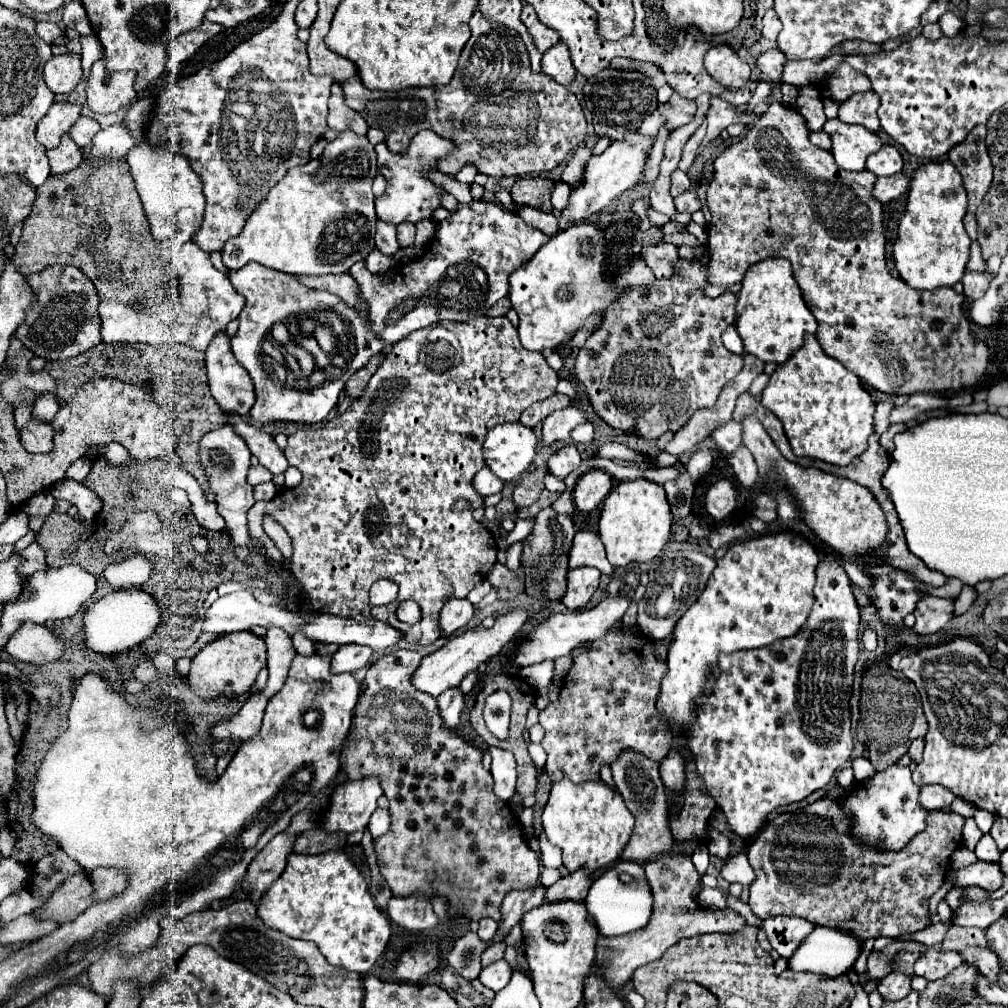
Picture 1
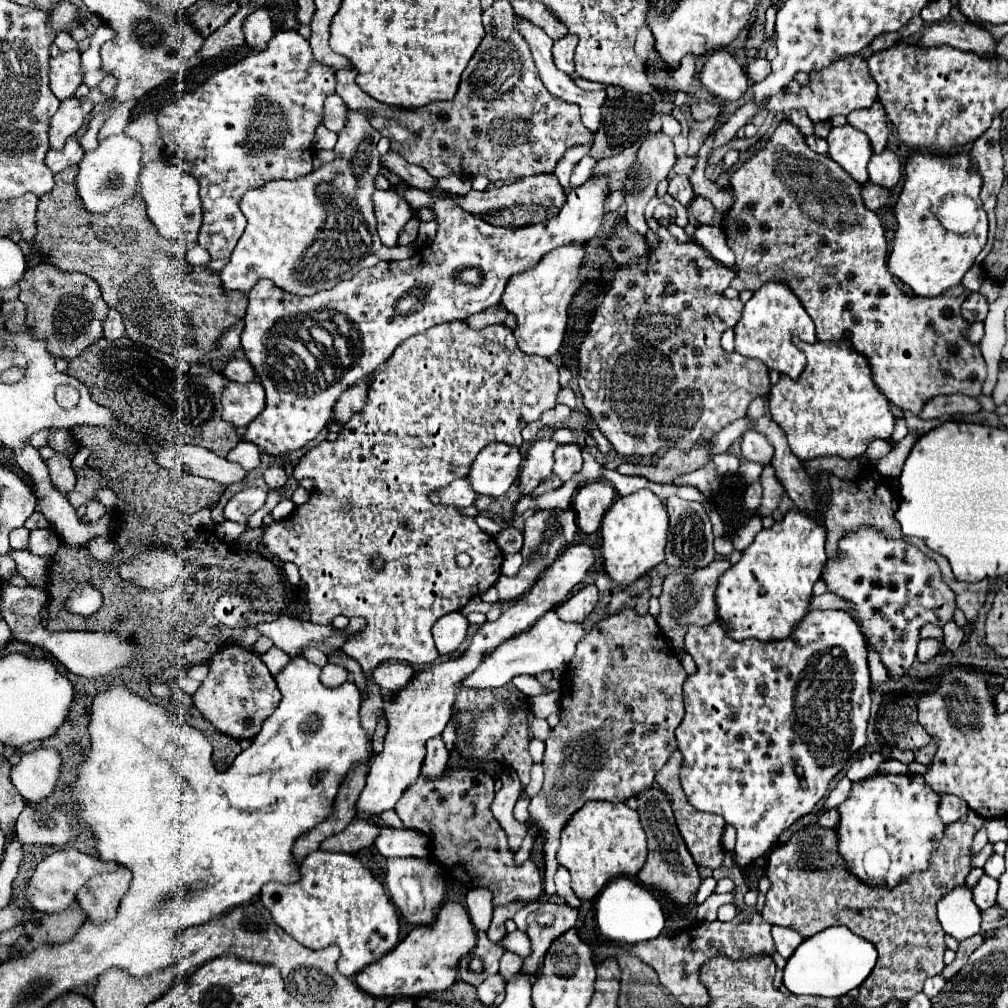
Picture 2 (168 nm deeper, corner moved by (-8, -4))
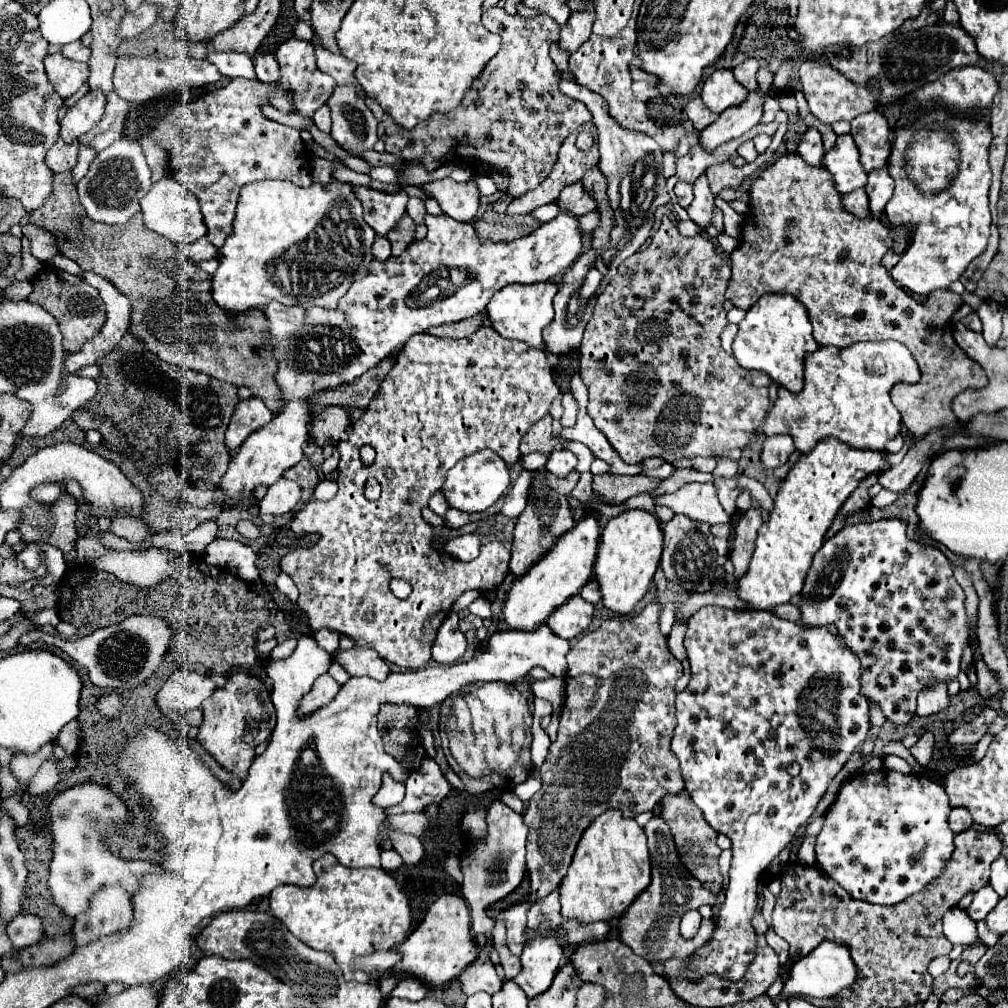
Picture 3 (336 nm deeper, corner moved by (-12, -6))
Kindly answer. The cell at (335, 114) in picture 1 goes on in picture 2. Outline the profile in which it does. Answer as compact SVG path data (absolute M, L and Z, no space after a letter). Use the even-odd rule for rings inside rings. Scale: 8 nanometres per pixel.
M331 94L325 100L325 120L323 124L333 130L333 132L341 132L345 128L345 120L347 120L347 112L349 108L345 106L345 102L341 100L341 96Z

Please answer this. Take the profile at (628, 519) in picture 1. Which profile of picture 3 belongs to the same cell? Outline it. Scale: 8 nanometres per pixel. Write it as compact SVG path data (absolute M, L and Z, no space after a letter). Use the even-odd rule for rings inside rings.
M627 510L607 522L601 532L597 558L593 564L595 580L601 590L601 600L615 616L629 616L637 602L647 594L653 574L663 552L663 530L657 520L643 510Z

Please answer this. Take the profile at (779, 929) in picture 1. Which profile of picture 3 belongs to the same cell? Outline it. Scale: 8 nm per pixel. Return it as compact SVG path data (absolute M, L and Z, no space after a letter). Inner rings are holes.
M773 928L767 930L765 940L767 940L767 944L775 950L775 954L779 956L779 962L781 962L781 964L787 964L787 962L789 962L789 956L787 956L787 942L785 942L783 938L779 938Z

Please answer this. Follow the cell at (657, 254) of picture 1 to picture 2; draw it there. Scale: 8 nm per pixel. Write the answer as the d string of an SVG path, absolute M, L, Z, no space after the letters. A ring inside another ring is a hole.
M627 226L617 228L615 234L619 236L619 240L605 240L605 248L611 252L611 256L617 264L627 264L631 260L641 260L643 256L647 258L649 246L647 246L645 236L641 236L637 232L633 234L633 230L627 228Z

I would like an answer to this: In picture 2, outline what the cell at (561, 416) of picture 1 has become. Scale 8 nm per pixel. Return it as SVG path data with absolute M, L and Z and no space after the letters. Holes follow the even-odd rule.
M549 436L549 438L541 438L537 440L527 456L525 456L525 464L521 468L521 492L523 494L531 494L531 490L541 484L545 478L551 476L553 472L553 454L557 450L557 442Z

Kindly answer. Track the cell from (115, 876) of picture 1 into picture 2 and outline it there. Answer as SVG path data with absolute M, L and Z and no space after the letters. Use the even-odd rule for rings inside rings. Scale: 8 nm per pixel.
M121 866L113 872L93 876L77 894L77 902L87 914L87 920L105 922L117 914L121 896L127 892L131 872Z

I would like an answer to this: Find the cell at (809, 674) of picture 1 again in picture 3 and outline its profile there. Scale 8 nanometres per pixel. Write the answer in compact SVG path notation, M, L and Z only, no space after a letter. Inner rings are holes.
M703 606L699 608L687 622L687 632L685 632L685 648L687 648L687 658L691 664L691 682L687 684L687 688L683 692L677 694L675 706L677 706L677 728L673 734L673 742L671 742L671 750L675 752L675 756L681 762L681 772L687 784L687 792L693 798L693 802L697 804L697 808L703 812L703 818L721 834L725 834L727 838L731 838L731 850L733 850L733 860L731 860L731 870L729 870L729 886L725 890L725 896L721 900L721 906L717 910L717 920L715 920L715 930L711 934L711 938L697 948L691 954L689 966L685 966L685 970L681 970L681 978L689 978L689 982L701 982L705 976L713 974L721 980L729 980L729 982L739 982L745 978L747 974L747 966L749 962L755 958L755 950L757 950L757 938L755 938L755 930L751 926L753 914L757 910L757 882L761 872L769 866L769 862L791 842L791 838L795 836L797 828L801 824L805 824L817 802L821 800L821 796L825 794L829 782L837 776L837 772L843 768L843 764L849 760L849 756L855 752L857 744L861 744L867 738L869 732L869 702L865 702L865 698L861 698L859 694L859 678L857 674L861 674L861 666L857 666L857 658L855 654L845 646L845 640L837 634L837 630L833 630L833 626L823 626L823 628L809 628L805 630L805 626L797 624L797 622L787 622L781 620L765 610L743 610L743 612L733 612L733 610L725 610L719 606ZM797 762L799 764L799 774L791 776L787 772L787 768Z

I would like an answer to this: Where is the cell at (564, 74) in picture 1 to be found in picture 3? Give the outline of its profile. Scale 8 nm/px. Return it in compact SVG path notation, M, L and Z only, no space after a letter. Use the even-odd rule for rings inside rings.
M577 10L571 12L565 28L561 28L561 48L567 52L577 50L589 36L591 36L591 26L595 20L593 10Z

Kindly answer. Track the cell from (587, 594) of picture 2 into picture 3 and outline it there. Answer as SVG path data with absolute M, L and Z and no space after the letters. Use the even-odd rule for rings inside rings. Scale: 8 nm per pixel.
M581 596L569 598L565 606L559 606L547 620L547 626L557 634L559 638L571 640L587 630L593 618L593 604L585 602Z

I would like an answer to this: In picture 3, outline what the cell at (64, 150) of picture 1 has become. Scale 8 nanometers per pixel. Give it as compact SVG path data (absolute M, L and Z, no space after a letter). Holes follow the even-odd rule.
M61 138L51 146L51 150L45 156L47 166L53 172L69 172L75 164L77 164L77 150L79 150L79 142L63 142Z

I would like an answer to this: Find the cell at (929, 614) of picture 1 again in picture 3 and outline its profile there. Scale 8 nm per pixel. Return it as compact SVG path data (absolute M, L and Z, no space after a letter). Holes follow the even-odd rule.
M935 682L933 686L925 688L919 694L919 698L917 698L917 716L925 718L925 716L939 714L949 704L951 704L951 700L949 700L949 694L947 694L947 686L943 682Z

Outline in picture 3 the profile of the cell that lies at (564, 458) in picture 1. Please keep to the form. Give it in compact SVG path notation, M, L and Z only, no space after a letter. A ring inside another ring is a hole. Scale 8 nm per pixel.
M555 450L549 458L547 458L547 464L545 468L555 474L555 476L567 476L571 470L575 470L577 466L577 458L569 452L569 450Z

